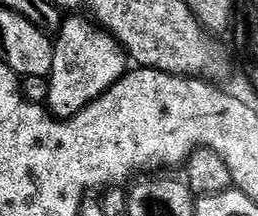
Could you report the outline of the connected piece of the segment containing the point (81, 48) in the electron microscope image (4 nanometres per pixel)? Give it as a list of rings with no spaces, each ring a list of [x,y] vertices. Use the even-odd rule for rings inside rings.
[[[71,18],[62,26],[59,38],[56,37],[54,41],[54,66],[49,75],[47,108],[56,118],[66,119],[79,114],[90,102],[110,89],[128,69],[129,60],[119,41],[114,36],[104,33],[94,23],[91,24],[79,18]]]

